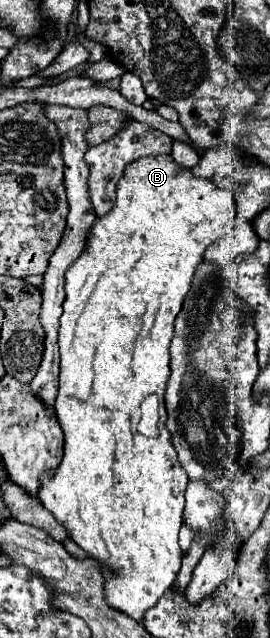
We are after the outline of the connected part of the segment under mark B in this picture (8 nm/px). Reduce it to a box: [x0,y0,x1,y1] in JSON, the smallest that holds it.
[38,155,236,621]

